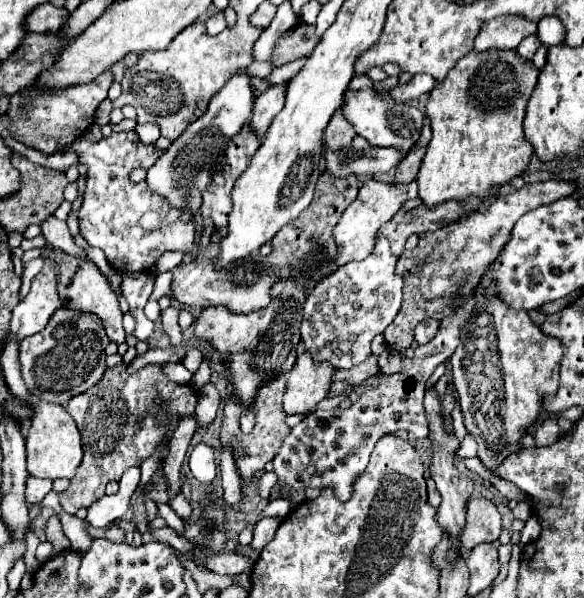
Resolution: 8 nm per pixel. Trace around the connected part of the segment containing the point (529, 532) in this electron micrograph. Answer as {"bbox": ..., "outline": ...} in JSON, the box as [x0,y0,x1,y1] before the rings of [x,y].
{"bbox":[520,516,540,546],"outline":[[[530,516],[528,522],[524,524],[522,532],[520,532],[520,544],[526,546],[526,544],[534,542],[538,536],[540,536],[540,522],[534,516]]]}

